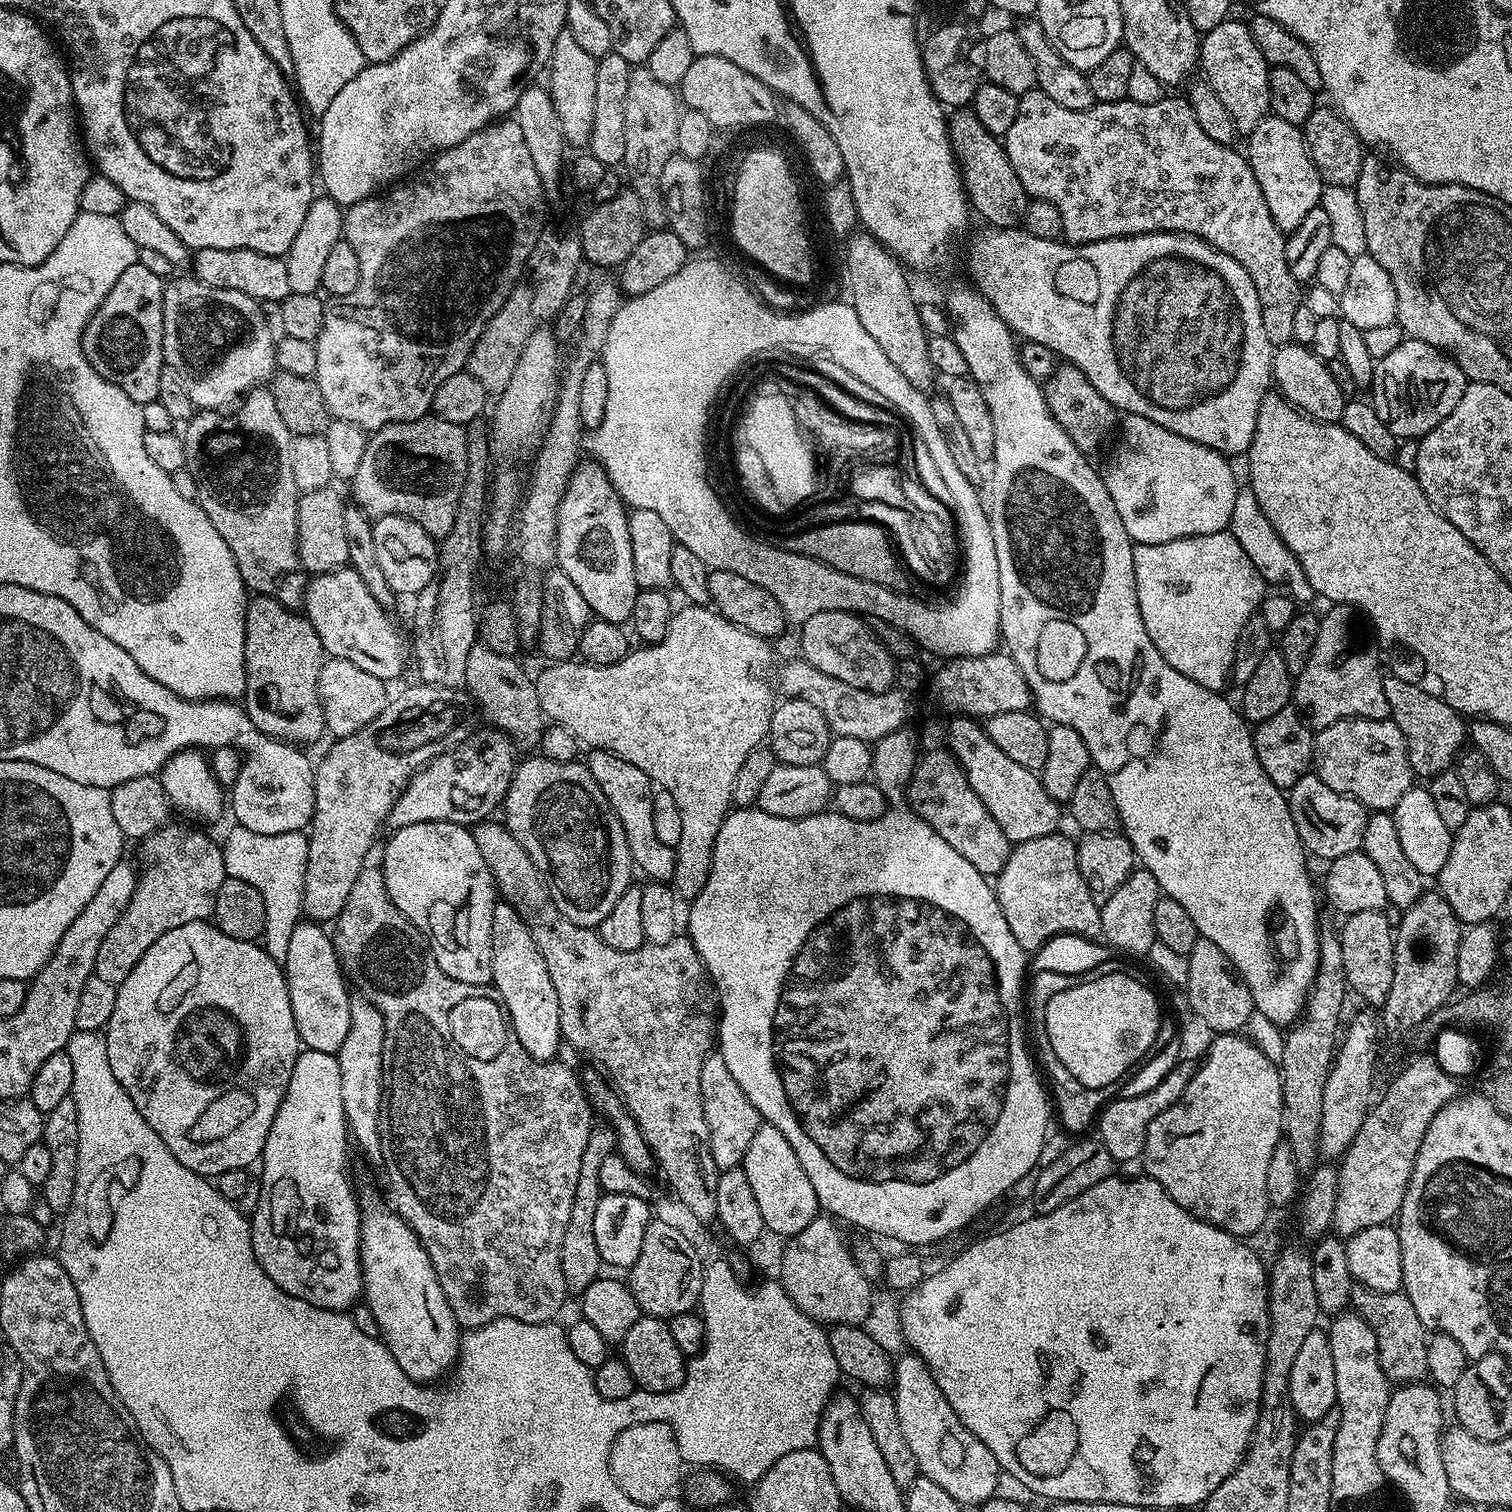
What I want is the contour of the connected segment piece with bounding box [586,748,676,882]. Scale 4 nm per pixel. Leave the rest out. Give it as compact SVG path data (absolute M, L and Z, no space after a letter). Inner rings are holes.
M593 748L587 753L586 766L598 782L598 790L606 794L606 802L614 810L618 822L622 822L622 830L626 834L626 842L630 846L632 863L637 869L640 868L648 875L647 879L652 882L671 881L676 865L676 849L671 843L668 844L660 837L660 832L656 829L656 804L652 801L652 791L654 785L652 779L638 766L618 758L607 748Z

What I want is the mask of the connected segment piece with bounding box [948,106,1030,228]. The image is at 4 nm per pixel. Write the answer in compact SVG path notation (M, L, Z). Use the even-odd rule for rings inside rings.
M959 107L948 116L948 137L960 165L960 177L968 194L971 211L994 228L1018 228L1023 225L1029 194L1018 179L1014 166L1006 154L1001 137L990 134L972 113L971 107Z

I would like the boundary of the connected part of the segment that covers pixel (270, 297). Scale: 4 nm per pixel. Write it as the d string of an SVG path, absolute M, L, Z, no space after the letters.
M195 249L190 260L190 272L206 286L218 286L218 290L238 290L250 294L250 298L265 305L279 305L291 294L290 277L286 275L286 262L283 256L258 254L258 250L210 250Z

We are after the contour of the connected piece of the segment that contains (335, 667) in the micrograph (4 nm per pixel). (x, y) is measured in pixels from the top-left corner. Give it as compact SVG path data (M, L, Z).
M325 659L322 670L318 674L318 694L322 702L322 710L324 711L324 727L329 733L333 732L333 737L339 738L349 736L358 730L362 730L362 726L366 726L370 722L374 722L374 718L378 718L378 714L382 714L382 710L388 705L390 699L389 685L385 681L374 678L374 674L366 674L366 670L354 666L354 662L346 662L345 660Z

